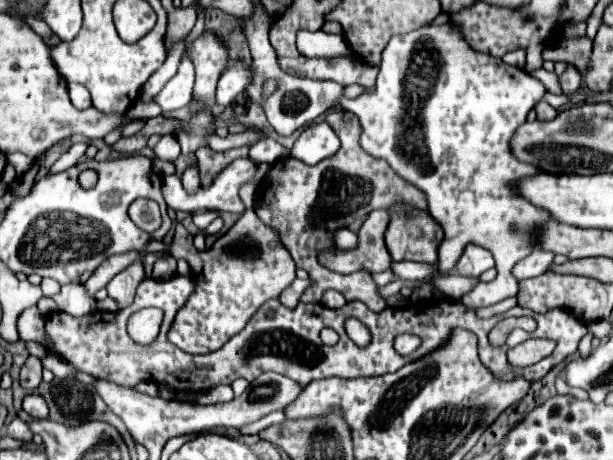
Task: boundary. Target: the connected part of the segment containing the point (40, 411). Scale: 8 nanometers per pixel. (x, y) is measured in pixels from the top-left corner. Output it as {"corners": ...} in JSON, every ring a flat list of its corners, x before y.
{"corners":[[28,395,24,397,24,411,36,419,46,419,48,417,48,405,40,395]]}

